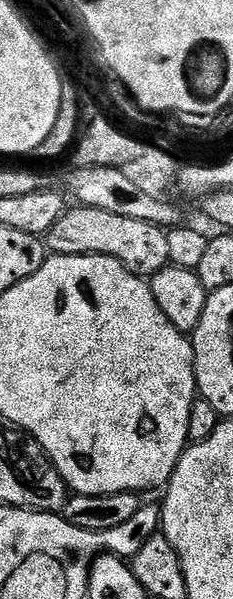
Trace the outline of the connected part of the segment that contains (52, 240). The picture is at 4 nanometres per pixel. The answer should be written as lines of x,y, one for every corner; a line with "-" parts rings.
72,206
62,213
58,222
54,222
54,226
50,226
50,230
46,233
46,248
49,253
58,256
109,256
122,262
122,266
126,266
126,270
130,270
135,276
150,278
158,270
169,267
170,246
166,242
167,237
165,229
150,222
122,218
122,214
109,214
107,210

